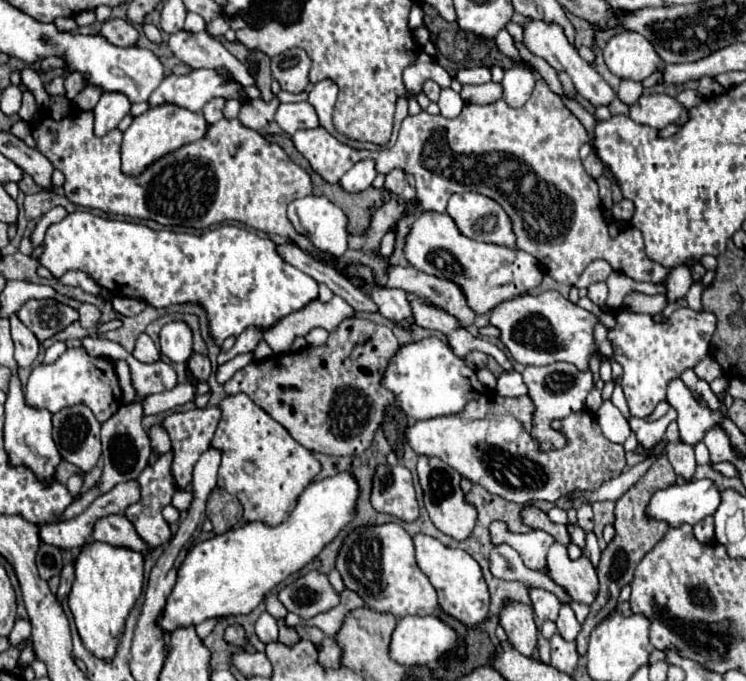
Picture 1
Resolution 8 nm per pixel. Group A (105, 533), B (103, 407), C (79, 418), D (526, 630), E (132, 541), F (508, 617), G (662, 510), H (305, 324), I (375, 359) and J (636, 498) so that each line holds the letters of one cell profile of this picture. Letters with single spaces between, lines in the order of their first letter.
A E
B
C
D F
G
H
I
J

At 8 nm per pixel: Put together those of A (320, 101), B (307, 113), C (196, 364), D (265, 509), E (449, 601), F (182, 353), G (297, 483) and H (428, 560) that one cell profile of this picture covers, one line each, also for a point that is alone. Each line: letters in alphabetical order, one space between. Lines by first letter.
A
B
C
D G
E H
F

